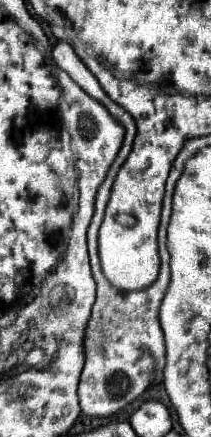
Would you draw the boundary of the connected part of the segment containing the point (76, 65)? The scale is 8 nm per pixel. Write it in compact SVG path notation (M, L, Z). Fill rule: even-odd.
M64 41L56 43L56 47L52 51L52 57L54 57L54 61L56 61L56 65L60 69L64 69L90 97L94 97L96 101L100 101L108 109L108 113L126 129L126 111L120 105L116 105L102 91L98 79L94 79L94 75L88 71L88 67L78 59L78 55L74 55L74 49L68 43L64 43Z

